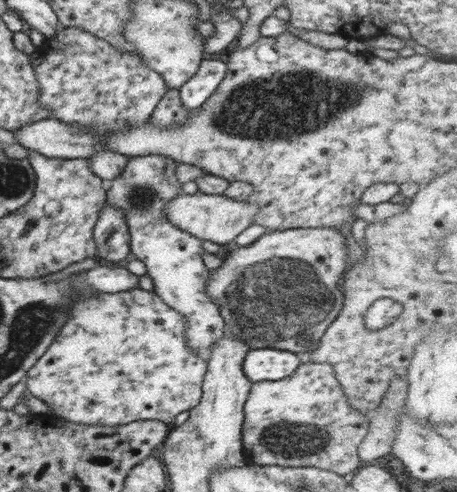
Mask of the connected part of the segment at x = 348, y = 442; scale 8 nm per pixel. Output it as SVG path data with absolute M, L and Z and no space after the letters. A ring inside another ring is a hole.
M300 363L286 380L253 383L244 406L242 429L243 447L251 464L280 467L314 467L345 475L360 468L363 461L358 457L358 444L368 432L371 415L354 409L342 392L331 364Z

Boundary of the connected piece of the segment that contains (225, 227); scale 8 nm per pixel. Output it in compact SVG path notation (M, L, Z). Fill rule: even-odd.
M181 192L165 206L165 215L175 227L181 228L203 241L210 241L219 245L228 244L228 242L235 240L238 234L253 224L258 213L258 203L251 203L249 200L236 200L226 197L224 194L207 195L200 192L195 194Z

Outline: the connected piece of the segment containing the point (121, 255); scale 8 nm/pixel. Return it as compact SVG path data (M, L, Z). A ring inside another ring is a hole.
M107 204L101 210L93 230L96 255L102 263L116 264L129 259L130 233L123 212Z

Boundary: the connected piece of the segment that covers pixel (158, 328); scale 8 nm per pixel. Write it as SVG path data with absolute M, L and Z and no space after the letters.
M139 287L126 292L112 294L94 294L94 296L78 296L70 307L68 324L58 332L58 336L47 348L46 352L36 361L36 364L27 372L25 383L27 393L44 402L52 414L61 419L70 420L71 423L96 425L96 426L120 426L139 420L159 420L171 425L174 417L180 412L192 410L200 404L203 394L203 380L207 371L207 361L204 357L195 355L186 342L184 332L185 316L170 308L160 300L155 292L146 292Z

